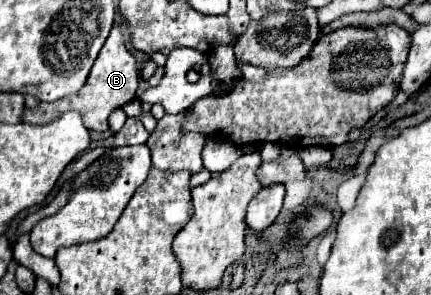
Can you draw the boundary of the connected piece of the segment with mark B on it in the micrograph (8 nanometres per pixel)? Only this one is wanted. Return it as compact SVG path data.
M117 26L107 36L107 42L103 44L103 48L101 48L101 52L97 56L97 60L95 60L95 64L91 68L91 74L89 74L85 86L77 94L73 94L69 98L61 98L57 102L41 102L35 108L27 108L25 114L23 114L23 122L29 122L29 124L47 124L47 122L59 118L59 114L75 110L75 112L81 114L83 124L89 130L105 132L105 130L109 130L109 124L107 124L109 114L113 110L121 108L123 104L131 102L135 98L137 86L139 86L139 68L137 68L137 62L135 62L133 54L125 46L125 38L121 34L121 26Z

